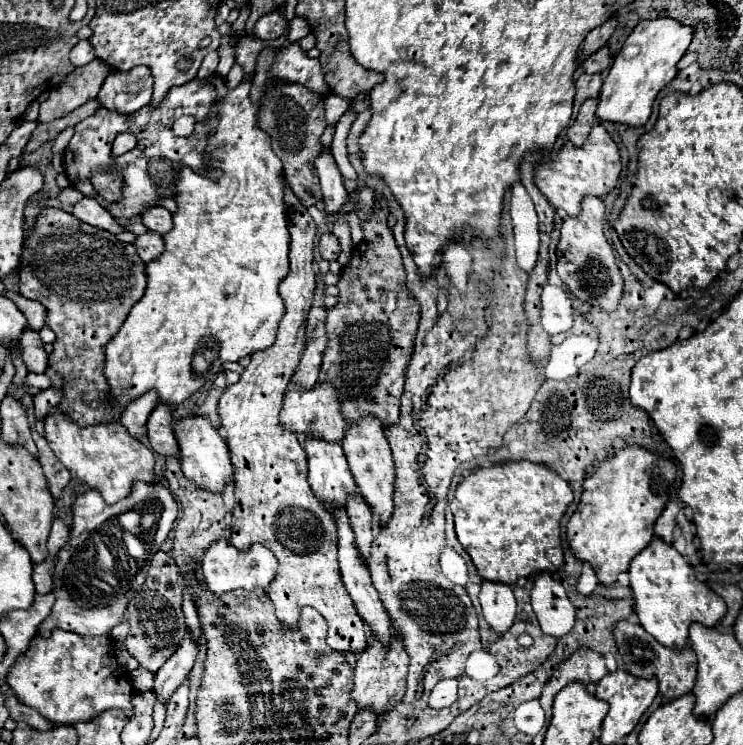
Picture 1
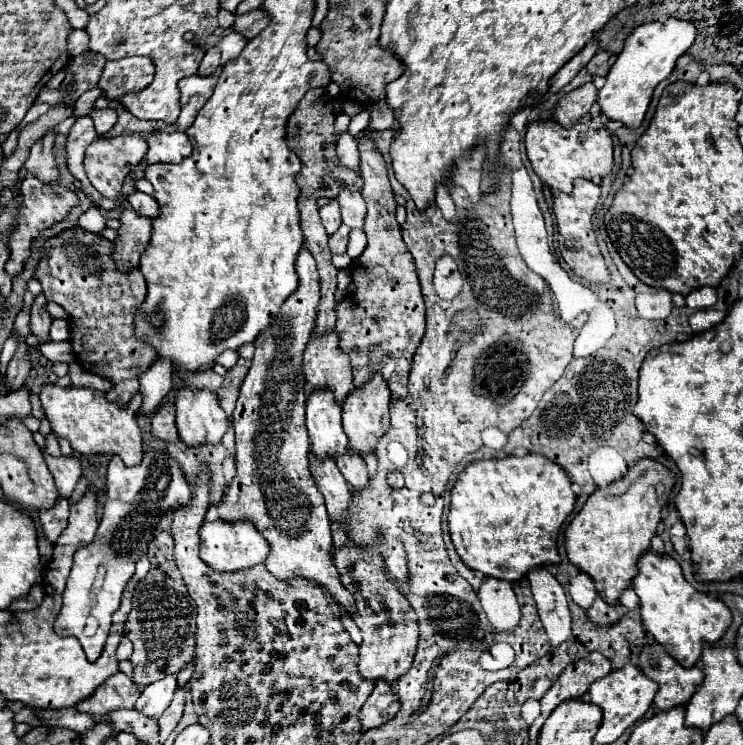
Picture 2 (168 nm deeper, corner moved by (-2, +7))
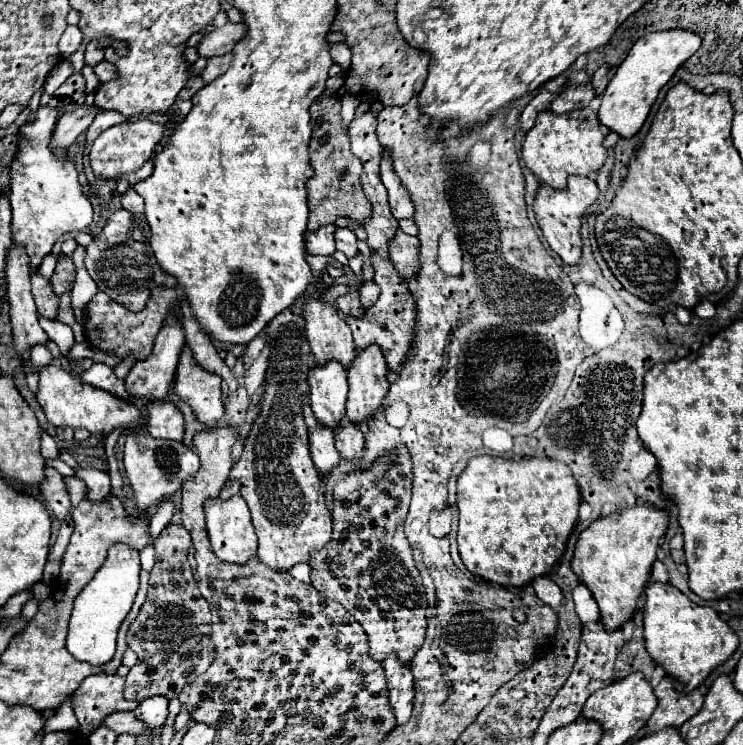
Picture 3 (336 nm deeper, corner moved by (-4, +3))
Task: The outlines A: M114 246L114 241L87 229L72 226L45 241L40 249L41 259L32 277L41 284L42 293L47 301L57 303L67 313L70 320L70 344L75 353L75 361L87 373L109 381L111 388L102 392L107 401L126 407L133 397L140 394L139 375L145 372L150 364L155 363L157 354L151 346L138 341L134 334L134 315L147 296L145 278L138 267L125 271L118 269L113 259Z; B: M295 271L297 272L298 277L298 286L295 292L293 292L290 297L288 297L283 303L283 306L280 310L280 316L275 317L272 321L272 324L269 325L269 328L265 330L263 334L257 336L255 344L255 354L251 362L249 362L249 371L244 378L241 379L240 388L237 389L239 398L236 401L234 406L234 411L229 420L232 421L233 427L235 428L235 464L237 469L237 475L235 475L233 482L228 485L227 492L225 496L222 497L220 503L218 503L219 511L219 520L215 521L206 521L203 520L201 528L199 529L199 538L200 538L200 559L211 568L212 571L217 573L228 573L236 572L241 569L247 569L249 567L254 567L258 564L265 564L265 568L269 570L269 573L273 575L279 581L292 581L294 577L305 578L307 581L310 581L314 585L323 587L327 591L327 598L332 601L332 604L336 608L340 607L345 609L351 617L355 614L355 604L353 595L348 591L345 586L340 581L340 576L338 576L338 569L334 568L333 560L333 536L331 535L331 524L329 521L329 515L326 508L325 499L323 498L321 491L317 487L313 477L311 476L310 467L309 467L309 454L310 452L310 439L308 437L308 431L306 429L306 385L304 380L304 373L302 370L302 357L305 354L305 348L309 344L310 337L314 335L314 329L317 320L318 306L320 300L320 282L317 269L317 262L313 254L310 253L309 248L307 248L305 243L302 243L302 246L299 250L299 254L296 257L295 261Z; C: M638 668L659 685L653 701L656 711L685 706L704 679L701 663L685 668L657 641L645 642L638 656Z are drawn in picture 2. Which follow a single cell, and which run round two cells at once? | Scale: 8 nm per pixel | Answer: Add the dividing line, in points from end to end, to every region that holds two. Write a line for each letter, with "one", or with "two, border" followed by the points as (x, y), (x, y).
A: one
B: two, border (220, 519), (229, 522), (248, 520), (268, 544), (269, 550), (263, 561), (264, 563)
C: one

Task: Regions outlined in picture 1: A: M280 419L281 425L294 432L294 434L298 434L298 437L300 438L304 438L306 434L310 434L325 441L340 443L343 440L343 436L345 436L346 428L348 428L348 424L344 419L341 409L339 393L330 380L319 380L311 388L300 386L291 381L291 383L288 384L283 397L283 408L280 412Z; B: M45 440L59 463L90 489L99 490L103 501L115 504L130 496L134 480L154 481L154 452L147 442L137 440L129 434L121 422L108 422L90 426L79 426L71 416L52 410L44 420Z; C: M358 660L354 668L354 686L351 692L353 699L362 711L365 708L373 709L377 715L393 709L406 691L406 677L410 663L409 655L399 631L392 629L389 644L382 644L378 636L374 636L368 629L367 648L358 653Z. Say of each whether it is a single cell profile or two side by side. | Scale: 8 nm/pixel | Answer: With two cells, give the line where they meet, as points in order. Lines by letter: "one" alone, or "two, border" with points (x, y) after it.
A: one
B: one
C: one

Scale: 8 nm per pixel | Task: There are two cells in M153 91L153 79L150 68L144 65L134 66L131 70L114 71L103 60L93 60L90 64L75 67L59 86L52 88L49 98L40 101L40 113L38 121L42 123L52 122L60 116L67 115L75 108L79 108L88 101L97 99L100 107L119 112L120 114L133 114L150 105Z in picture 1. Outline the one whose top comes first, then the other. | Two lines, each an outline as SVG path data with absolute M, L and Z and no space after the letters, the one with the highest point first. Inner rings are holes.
M99 59L75 67L75 70L65 77L59 86L52 88L47 100L40 101L38 121L52 122L82 104L96 99L111 71L111 67Z
M138 65L126 71L112 70L96 99L102 108L120 114L133 114L150 105L152 91L150 68Z

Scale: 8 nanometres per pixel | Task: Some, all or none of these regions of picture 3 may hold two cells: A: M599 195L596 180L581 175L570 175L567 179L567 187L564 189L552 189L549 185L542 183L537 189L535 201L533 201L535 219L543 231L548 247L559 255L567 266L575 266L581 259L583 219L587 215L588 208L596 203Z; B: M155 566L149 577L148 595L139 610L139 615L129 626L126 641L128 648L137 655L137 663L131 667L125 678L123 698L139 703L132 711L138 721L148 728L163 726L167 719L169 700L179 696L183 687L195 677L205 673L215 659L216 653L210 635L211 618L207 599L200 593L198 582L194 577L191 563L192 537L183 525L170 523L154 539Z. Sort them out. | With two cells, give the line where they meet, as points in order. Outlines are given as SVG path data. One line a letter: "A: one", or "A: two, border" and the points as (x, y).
A: one
B: two, border (170, 699), (157, 694), (139, 703)

